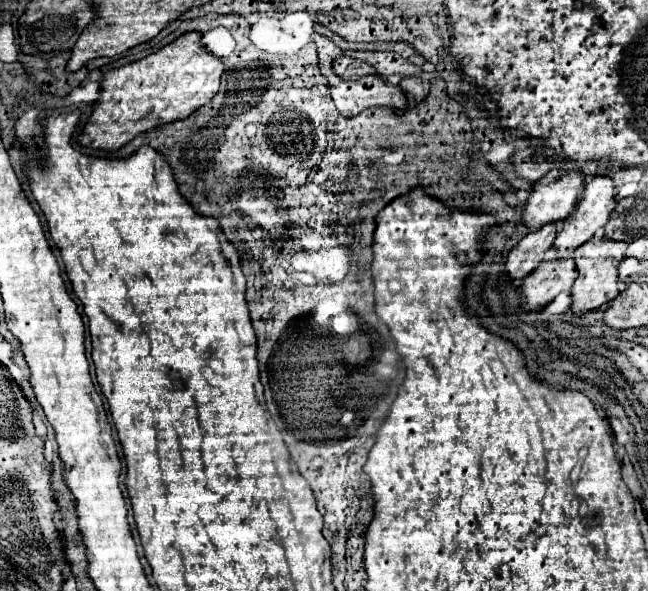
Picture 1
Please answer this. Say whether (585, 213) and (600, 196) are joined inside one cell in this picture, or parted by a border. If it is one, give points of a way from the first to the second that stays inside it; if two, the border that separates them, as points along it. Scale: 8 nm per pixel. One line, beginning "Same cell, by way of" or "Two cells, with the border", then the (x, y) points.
Same cell, by way of (590, 215)

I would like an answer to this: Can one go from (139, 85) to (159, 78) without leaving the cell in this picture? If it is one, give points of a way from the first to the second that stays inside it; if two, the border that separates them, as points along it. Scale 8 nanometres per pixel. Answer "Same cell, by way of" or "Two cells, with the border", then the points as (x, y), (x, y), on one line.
Same cell, by way of (135, 90), (150, 90)

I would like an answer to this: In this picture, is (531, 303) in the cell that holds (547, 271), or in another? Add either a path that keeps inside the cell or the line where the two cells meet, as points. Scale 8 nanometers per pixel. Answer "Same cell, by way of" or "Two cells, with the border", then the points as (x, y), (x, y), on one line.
Same cell, by way of (529, 289)

